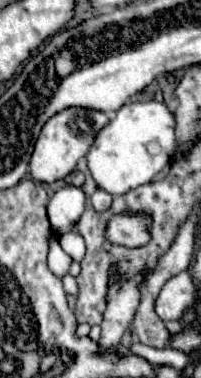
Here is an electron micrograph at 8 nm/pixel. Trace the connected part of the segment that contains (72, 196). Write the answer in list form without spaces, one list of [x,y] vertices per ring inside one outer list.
[[[65,185],[47,203],[47,217],[55,235],[63,235],[75,227],[85,211],[85,191],[73,185]]]

